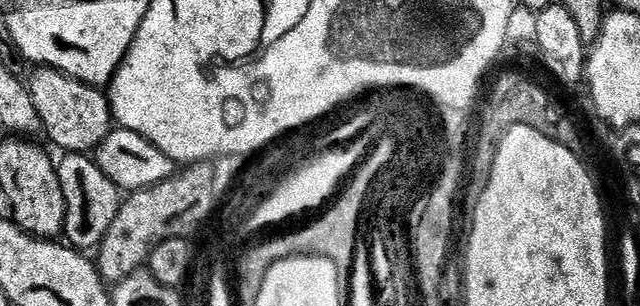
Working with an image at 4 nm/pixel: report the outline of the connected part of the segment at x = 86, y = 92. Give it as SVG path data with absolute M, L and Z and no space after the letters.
M35 66L28 75L32 103L39 113L45 137L51 139L62 153L93 152L109 137L115 122L105 90L81 83L54 67Z

